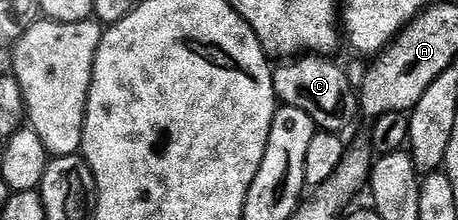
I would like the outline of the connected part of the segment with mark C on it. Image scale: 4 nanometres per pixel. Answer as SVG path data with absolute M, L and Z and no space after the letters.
M298 56L286 60L283 66L275 65L274 91L279 103L312 116L315 127L322 132L342 132L356 114L356 90L350 87L350 78L326 56Z

